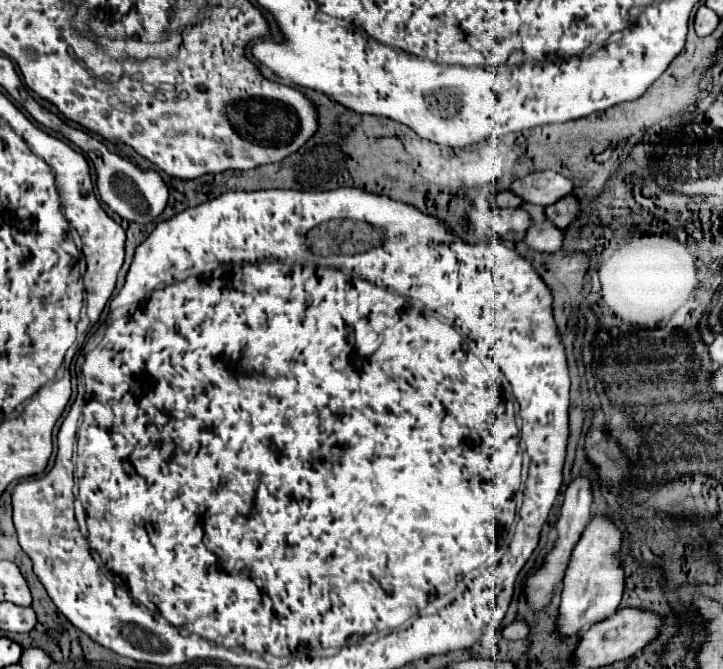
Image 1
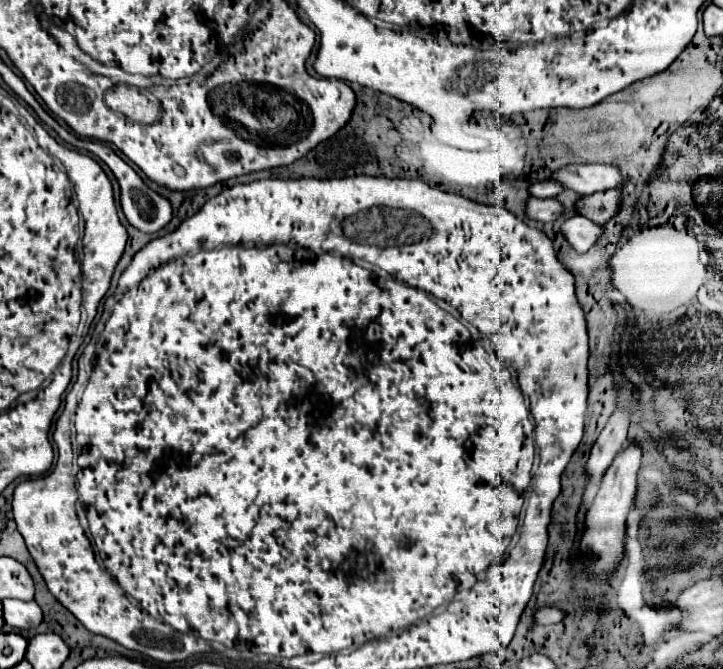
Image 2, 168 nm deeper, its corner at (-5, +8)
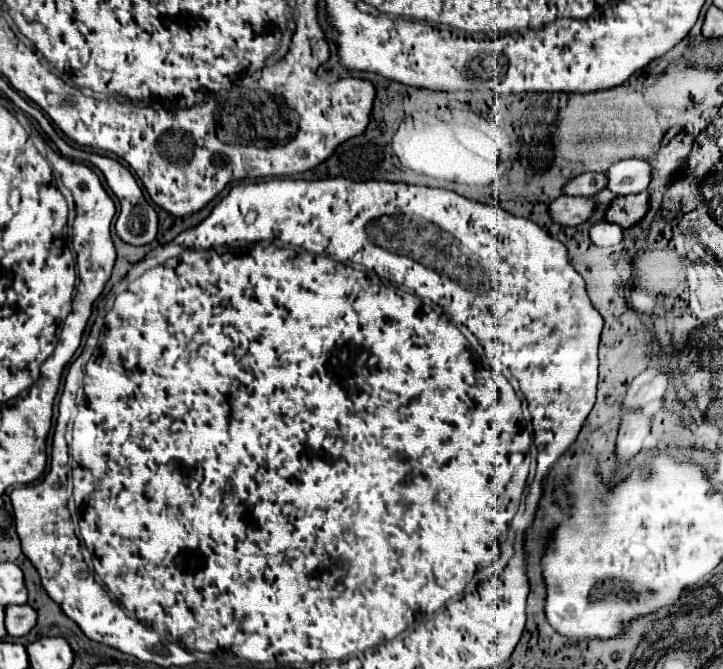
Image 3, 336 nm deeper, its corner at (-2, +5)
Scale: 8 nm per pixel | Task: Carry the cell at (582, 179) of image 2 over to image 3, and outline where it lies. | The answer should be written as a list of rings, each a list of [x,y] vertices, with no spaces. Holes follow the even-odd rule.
[[[620,160],[608,170],[608,188],[618,196],[638,194],[650,186],[652,180],[652,166],[648,160]]]

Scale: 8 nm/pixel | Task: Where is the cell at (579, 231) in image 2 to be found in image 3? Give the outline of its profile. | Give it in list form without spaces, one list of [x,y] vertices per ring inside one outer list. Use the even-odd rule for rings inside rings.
[[[602,222],[590,228],[590,238],[596,246],[614,246],[624,240],[624,228],[610,222]]]

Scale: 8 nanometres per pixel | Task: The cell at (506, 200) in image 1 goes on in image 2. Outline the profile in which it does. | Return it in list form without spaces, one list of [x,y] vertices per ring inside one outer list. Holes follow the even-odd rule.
[[[541,181],[541,183],[533,183],[533,185],[529,187],[529,195],[545,199],[545,197],[555,197],[561,189],[563,189],[563,187],[561,187],[559,183],[555,183],[555,181]]]

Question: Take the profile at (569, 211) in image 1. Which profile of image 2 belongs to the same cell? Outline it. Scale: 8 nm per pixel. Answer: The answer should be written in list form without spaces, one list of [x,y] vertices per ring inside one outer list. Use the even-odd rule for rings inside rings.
[[[611,189],[611,191],[601,191],[601,193],[595,193],[595,195],[581,197],[575,203],[575,209],[577,209],[579,215],[591,219],[593,223],[605,225],[617,213],[619,201],[621,201],[619,191]]]

